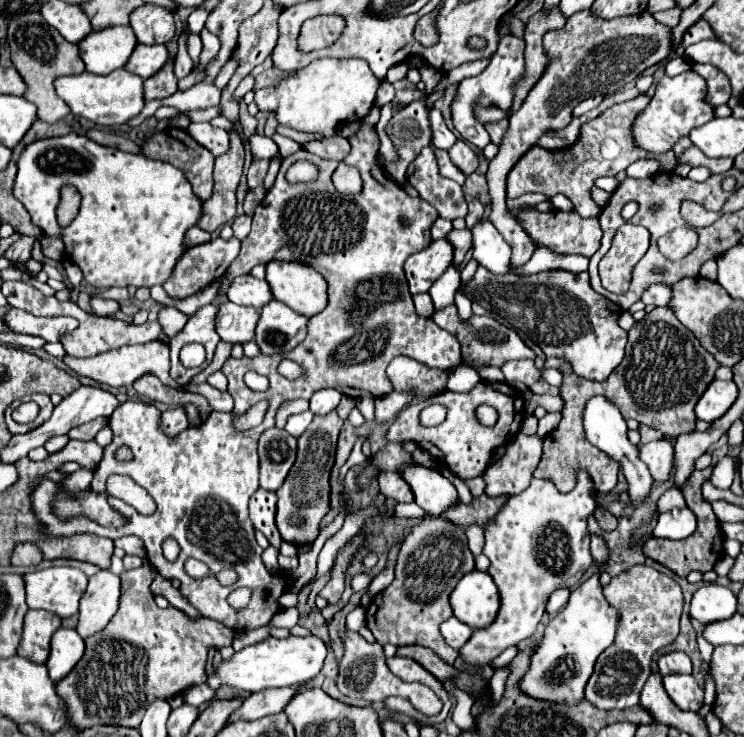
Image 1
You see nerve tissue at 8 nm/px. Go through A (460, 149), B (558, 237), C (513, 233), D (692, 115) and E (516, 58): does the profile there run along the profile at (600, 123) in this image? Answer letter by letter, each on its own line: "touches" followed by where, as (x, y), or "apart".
A: apart
B: touches (585, 217)
C: touches (513, 166)
D: touches (630, 130)
E: apart

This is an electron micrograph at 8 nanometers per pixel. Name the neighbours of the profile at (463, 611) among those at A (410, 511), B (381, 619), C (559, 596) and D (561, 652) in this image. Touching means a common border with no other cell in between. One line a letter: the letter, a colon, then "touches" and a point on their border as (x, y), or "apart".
A: apart
B: touches (453, 589)
C: apart
D: apart

